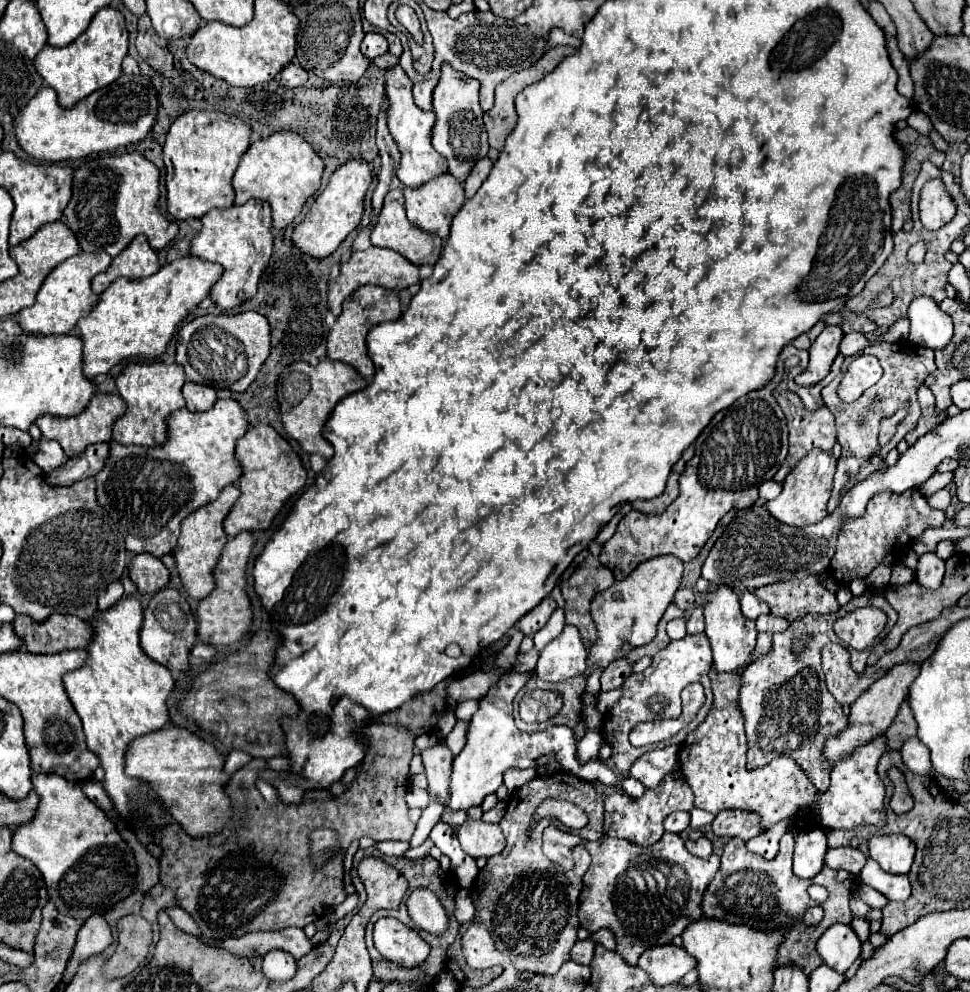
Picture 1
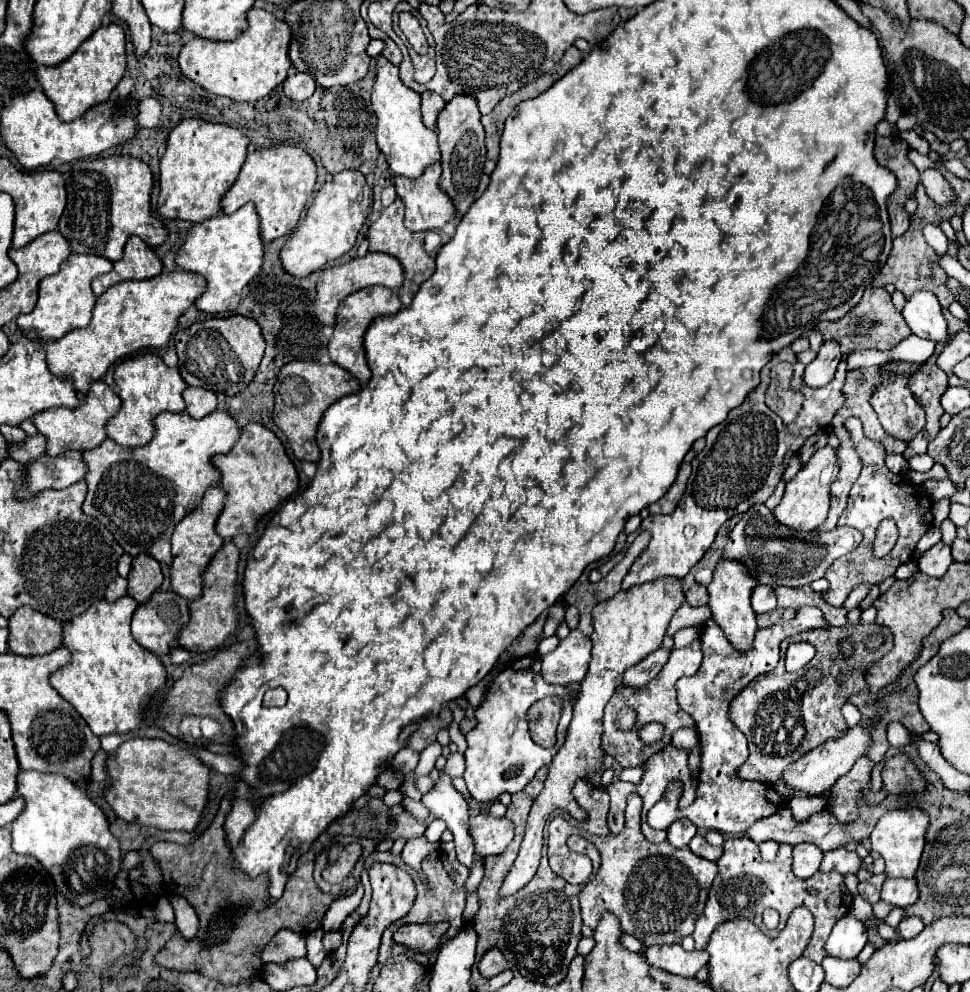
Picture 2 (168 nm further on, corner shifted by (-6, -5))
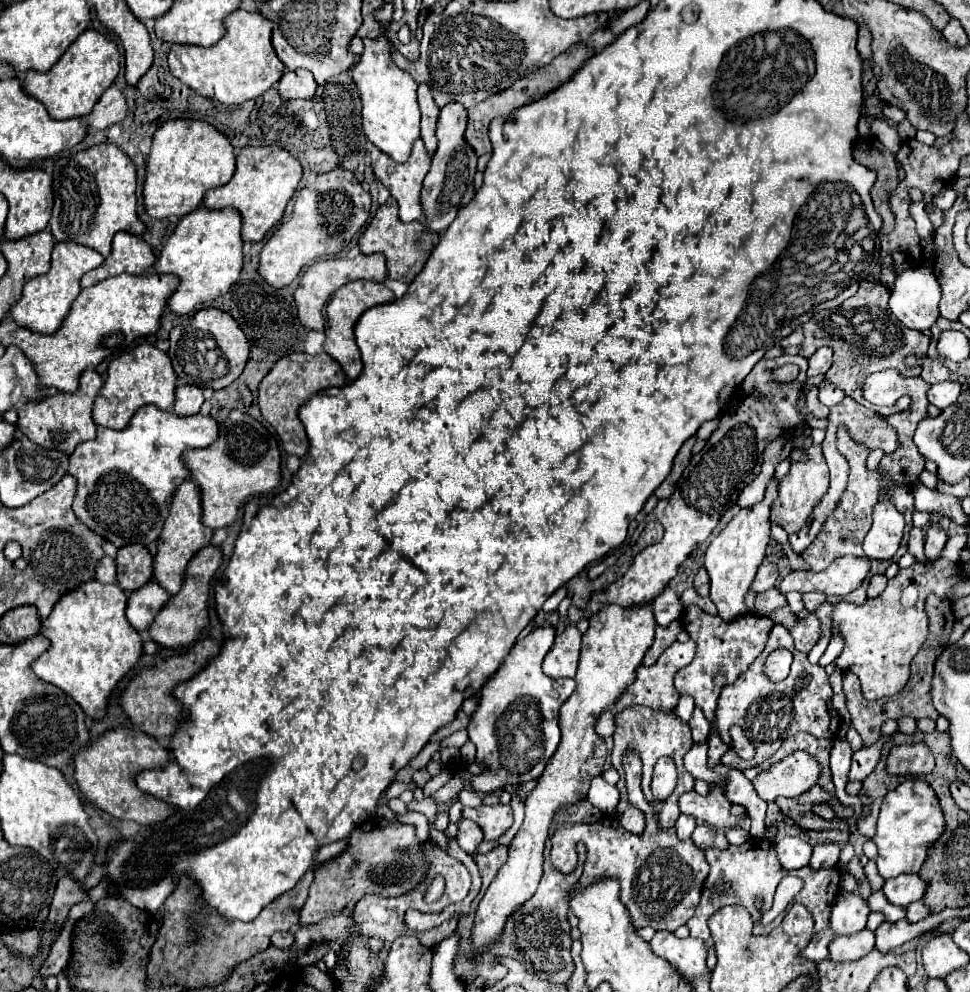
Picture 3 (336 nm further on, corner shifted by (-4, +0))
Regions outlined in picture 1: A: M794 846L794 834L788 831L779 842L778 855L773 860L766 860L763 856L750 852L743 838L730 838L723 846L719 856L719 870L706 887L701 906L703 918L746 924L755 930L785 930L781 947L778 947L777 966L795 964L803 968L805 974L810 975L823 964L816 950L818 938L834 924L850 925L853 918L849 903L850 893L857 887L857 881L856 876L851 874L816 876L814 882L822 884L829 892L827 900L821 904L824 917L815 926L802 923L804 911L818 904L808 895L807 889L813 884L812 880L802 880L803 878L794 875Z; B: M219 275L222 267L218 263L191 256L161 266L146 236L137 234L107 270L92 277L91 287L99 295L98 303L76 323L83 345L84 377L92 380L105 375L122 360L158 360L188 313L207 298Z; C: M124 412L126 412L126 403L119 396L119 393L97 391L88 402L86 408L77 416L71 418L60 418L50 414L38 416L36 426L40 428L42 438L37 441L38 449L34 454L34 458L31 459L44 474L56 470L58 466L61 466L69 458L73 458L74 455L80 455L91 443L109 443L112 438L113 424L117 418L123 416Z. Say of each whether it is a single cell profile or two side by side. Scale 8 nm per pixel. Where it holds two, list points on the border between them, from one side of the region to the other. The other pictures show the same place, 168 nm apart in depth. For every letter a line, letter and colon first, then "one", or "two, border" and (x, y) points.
A: one
B: two, border (161, 267), (150, 275), (139, 278), (116, 277), (98, 294)
C: two, border (42, 437), (54, 440), (69, 457)

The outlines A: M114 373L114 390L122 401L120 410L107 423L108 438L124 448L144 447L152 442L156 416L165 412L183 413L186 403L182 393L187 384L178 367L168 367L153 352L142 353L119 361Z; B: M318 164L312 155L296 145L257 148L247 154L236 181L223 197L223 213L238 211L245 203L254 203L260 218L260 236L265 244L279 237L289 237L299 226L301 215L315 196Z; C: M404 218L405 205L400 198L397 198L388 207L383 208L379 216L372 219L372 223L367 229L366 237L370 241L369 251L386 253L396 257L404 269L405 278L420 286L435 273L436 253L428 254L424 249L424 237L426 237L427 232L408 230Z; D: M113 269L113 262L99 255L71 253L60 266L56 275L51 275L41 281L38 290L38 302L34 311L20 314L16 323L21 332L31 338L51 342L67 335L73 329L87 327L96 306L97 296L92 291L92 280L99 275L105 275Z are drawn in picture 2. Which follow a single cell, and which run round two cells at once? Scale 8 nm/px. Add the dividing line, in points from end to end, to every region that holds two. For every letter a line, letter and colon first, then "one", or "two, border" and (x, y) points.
A: one
B: one
C: one
D: one

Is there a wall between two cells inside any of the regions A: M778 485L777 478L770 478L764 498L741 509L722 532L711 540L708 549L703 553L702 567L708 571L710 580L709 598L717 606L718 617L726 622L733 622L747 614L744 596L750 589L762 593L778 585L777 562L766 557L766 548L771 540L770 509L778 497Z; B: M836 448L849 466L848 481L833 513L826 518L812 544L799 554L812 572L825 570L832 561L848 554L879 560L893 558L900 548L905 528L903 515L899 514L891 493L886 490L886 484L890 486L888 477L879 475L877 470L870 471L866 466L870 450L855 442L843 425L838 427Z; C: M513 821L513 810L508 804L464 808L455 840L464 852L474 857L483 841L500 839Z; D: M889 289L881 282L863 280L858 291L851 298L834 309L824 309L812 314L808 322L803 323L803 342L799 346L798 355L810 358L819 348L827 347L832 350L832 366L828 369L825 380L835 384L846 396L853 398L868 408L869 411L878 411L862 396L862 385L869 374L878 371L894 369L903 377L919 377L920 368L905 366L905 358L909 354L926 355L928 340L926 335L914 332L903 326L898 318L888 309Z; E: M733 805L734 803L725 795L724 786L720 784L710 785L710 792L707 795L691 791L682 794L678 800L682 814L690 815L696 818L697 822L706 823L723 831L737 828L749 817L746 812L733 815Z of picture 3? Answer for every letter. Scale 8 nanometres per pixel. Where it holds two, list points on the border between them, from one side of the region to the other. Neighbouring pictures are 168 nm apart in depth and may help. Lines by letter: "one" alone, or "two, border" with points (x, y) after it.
A: two, border (767, 558), (757, 567), (749, 586), (751, 588)
B: two, border (885, 489), (879, 493), (873, 506), (871, 525), (862, 540), (863, 554)
C: two, border (462, 817), (472, 820), (479, 827), (483, 840)
D: one
E: one

